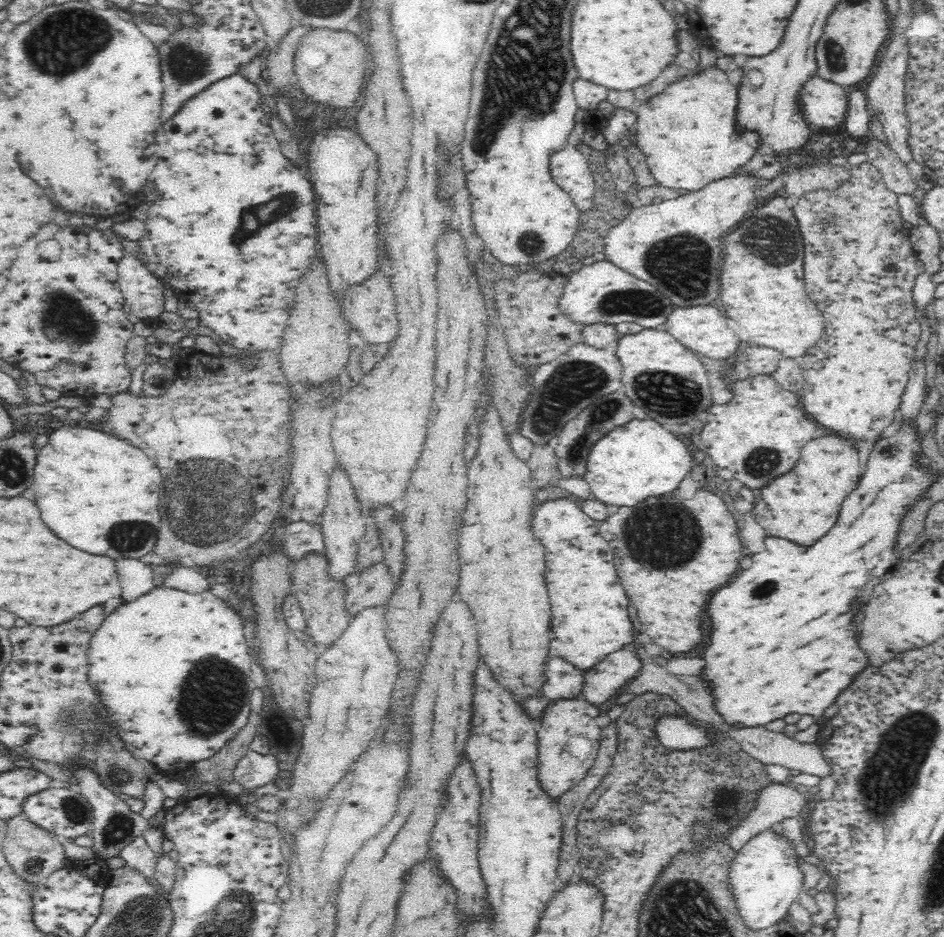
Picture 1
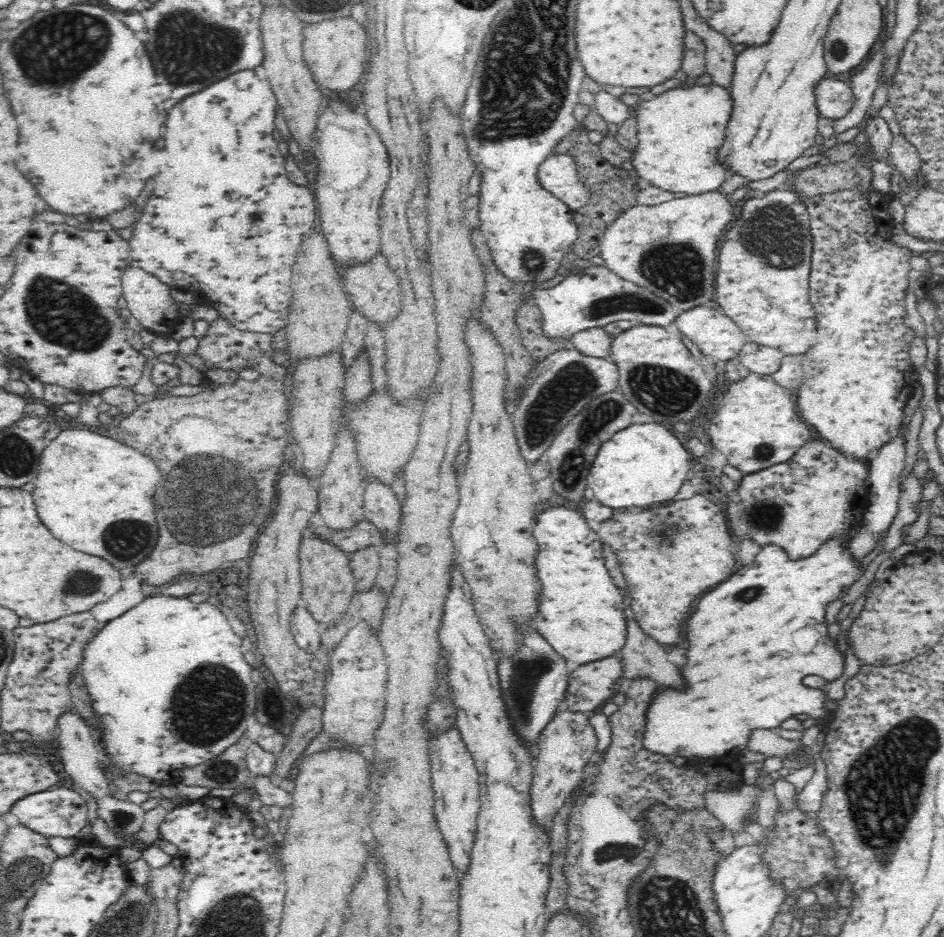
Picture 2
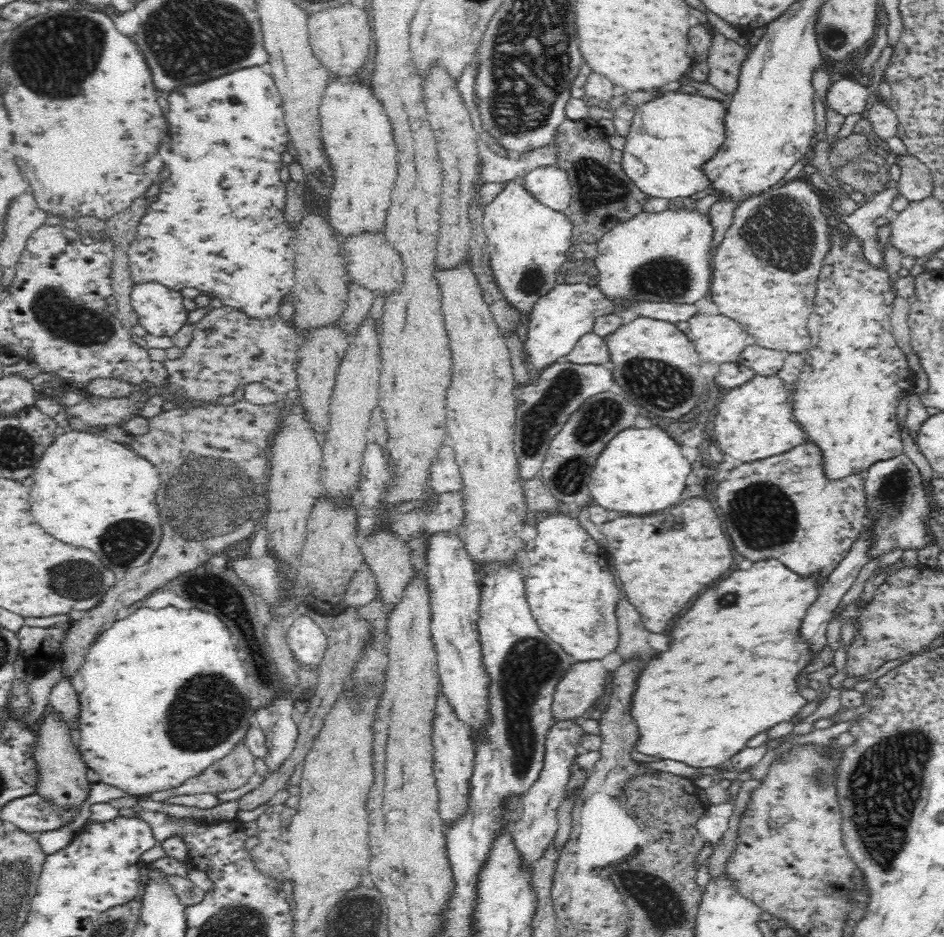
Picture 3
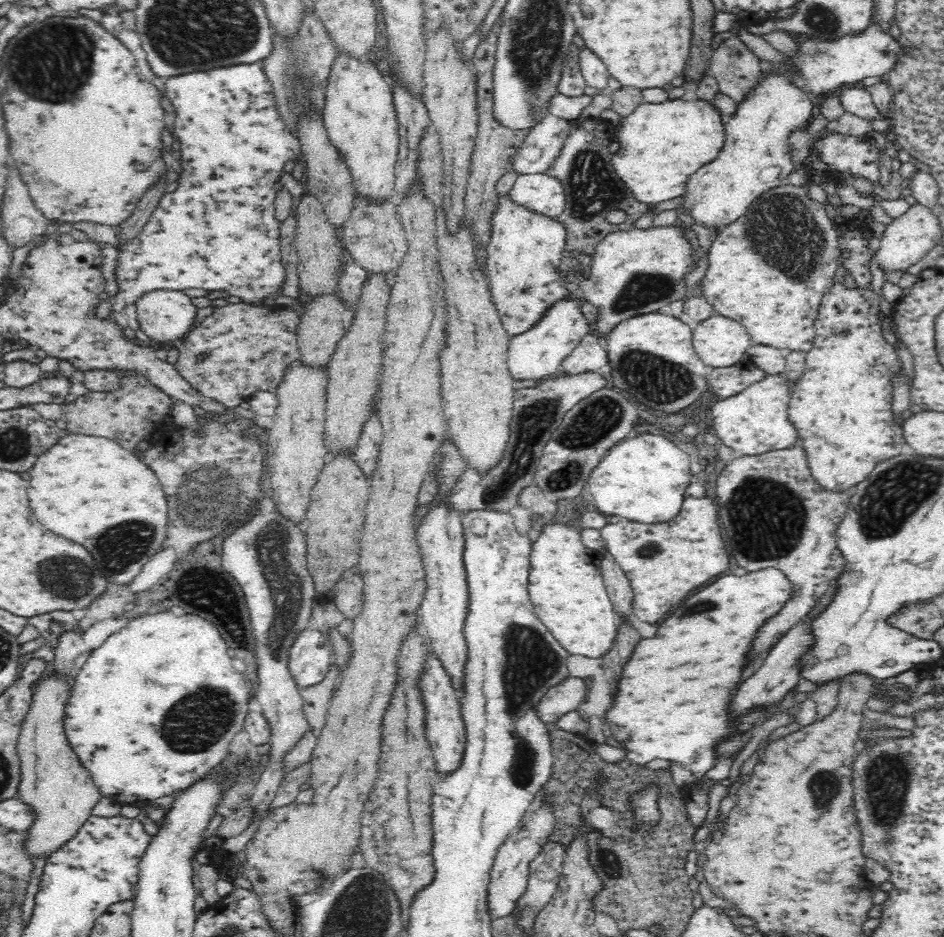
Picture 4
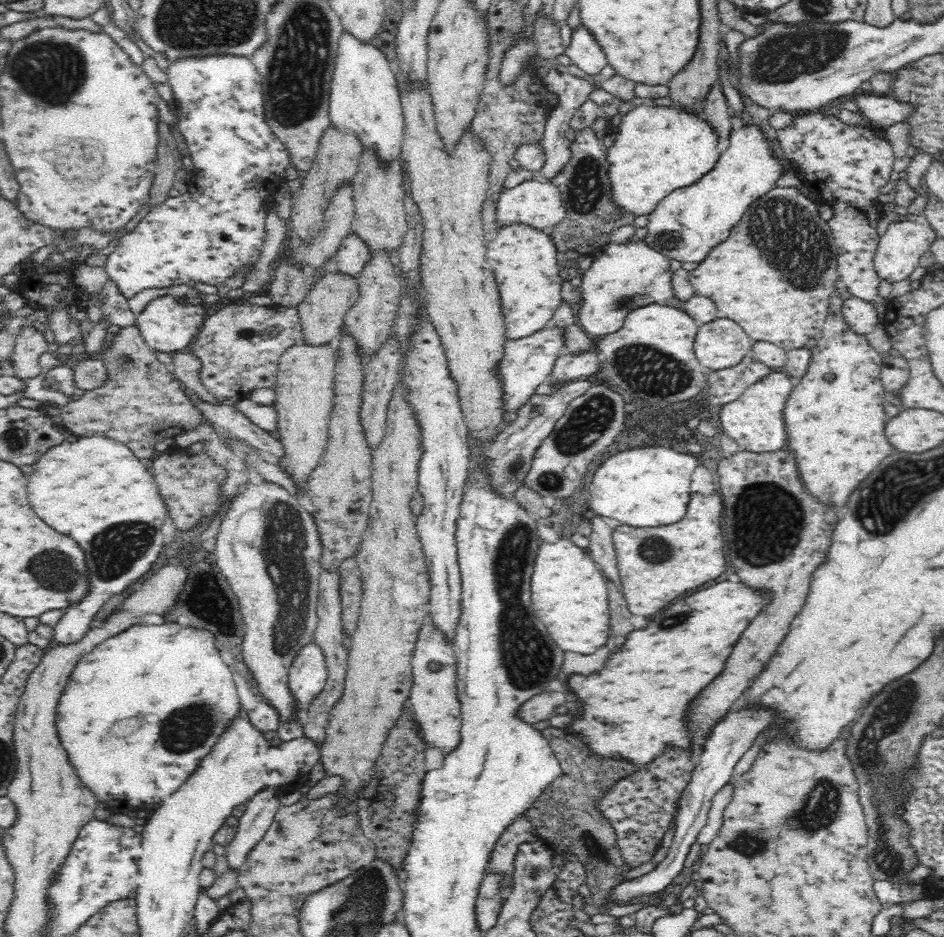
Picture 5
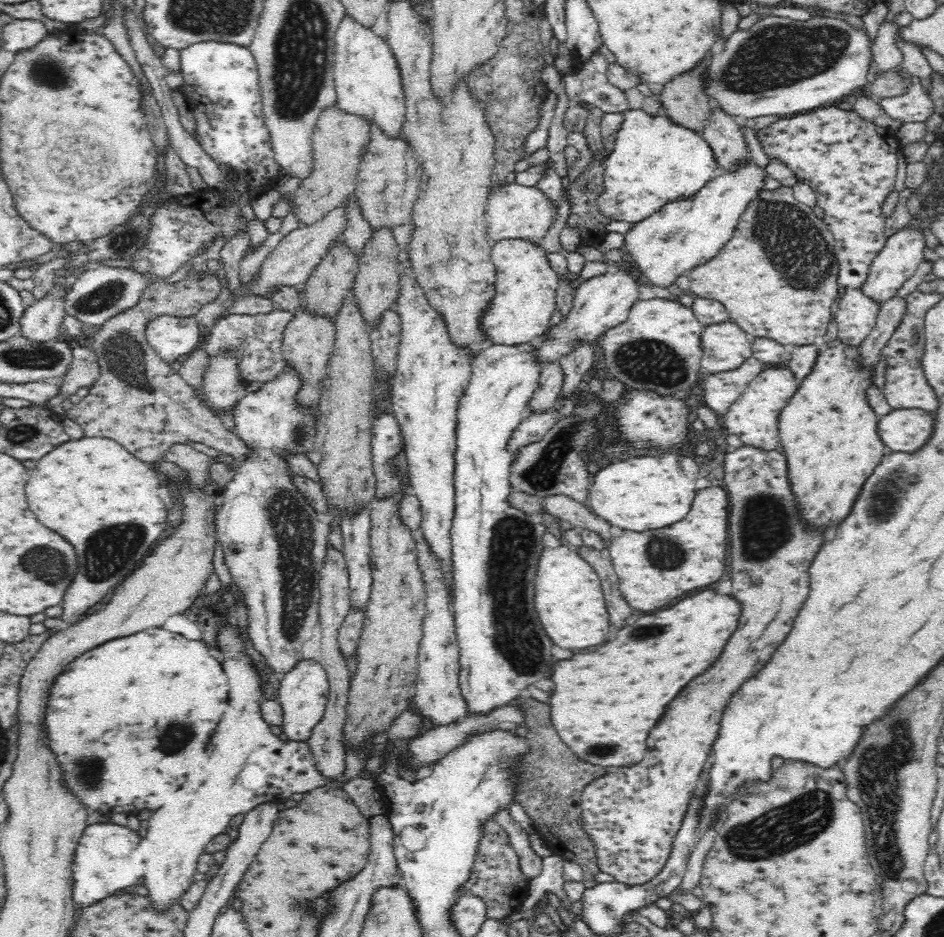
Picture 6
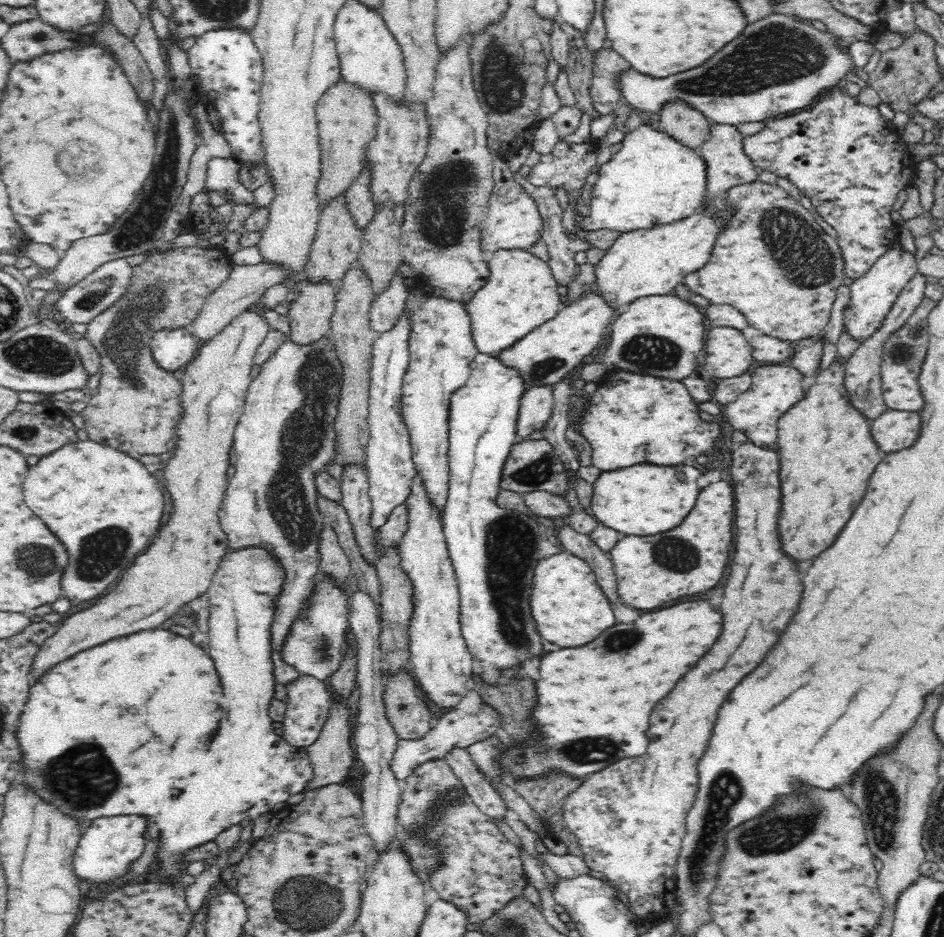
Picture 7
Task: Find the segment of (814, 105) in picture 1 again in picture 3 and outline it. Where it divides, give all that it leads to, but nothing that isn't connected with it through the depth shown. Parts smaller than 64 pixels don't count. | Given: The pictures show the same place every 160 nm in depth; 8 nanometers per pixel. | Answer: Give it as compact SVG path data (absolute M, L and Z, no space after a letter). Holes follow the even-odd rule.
M841 79L830 84L826 92L826 108L842 116L864 115L873 100L870 91L851 79Z

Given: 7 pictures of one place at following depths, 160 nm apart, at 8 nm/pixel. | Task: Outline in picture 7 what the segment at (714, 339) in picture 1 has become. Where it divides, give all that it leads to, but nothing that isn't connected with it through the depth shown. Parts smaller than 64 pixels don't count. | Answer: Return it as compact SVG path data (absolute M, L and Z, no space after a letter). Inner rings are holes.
M728 326L708 327L705 334L705 359L701 362L706 373L720 380L746 372L755 359L744 336L744 331Z

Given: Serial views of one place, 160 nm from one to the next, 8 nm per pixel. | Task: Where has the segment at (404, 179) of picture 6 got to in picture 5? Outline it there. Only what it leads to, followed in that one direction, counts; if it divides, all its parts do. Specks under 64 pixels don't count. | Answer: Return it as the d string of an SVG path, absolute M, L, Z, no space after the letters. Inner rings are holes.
M364 151L358 165L358 176L354 176L355 214L350 234L356 235L371 255L376 253L398 252L409 230L405 217L403 178L401 177L402 160L397 159L385 170L371 151Z

